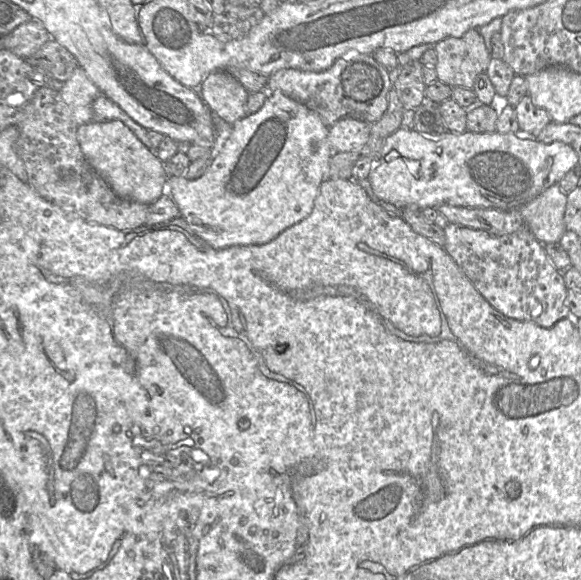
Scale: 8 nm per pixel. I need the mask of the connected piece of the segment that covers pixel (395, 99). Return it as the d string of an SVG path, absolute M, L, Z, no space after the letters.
M391 70L390 79L392 87L388 94L388 108L382 118L371 125L371 135L381 138L387 138L399 128L401 128L404 104L400 99L399 92L396 88L396 81L399 70Z

